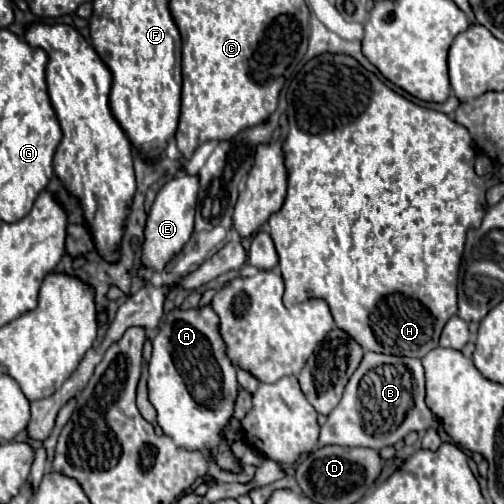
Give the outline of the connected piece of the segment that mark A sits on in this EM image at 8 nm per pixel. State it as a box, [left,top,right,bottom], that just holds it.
[149,306,241,474]

